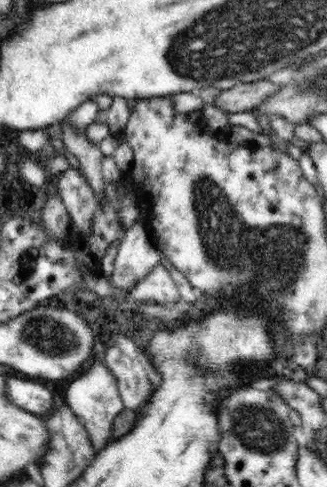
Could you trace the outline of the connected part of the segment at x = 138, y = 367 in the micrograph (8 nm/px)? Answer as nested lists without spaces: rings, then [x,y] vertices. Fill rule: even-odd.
[[[112,333],[103,351],[103,361],[115,375],[124,408],[142,413],[154,387],[152,375],[136,343],[125,333]]]

